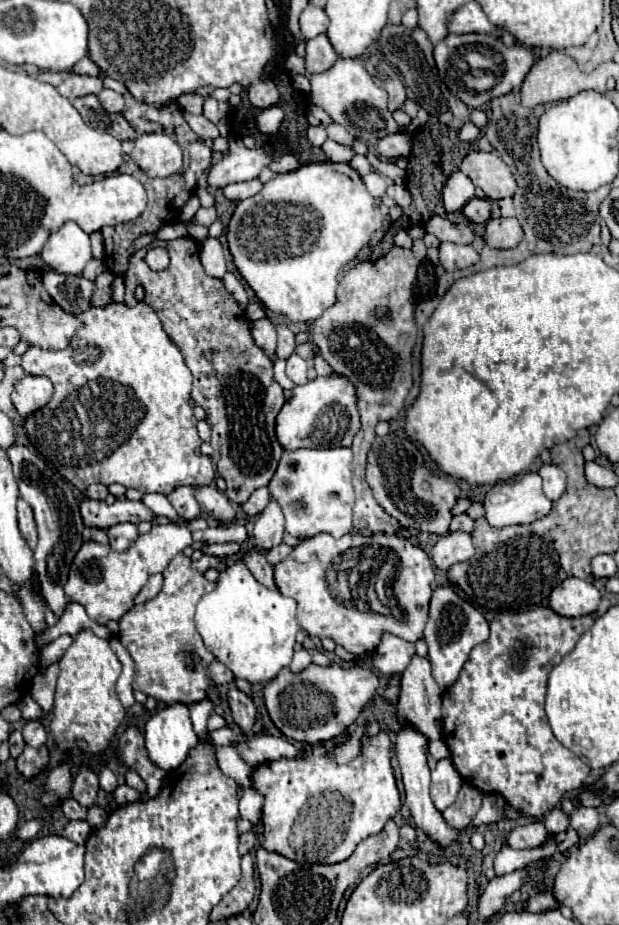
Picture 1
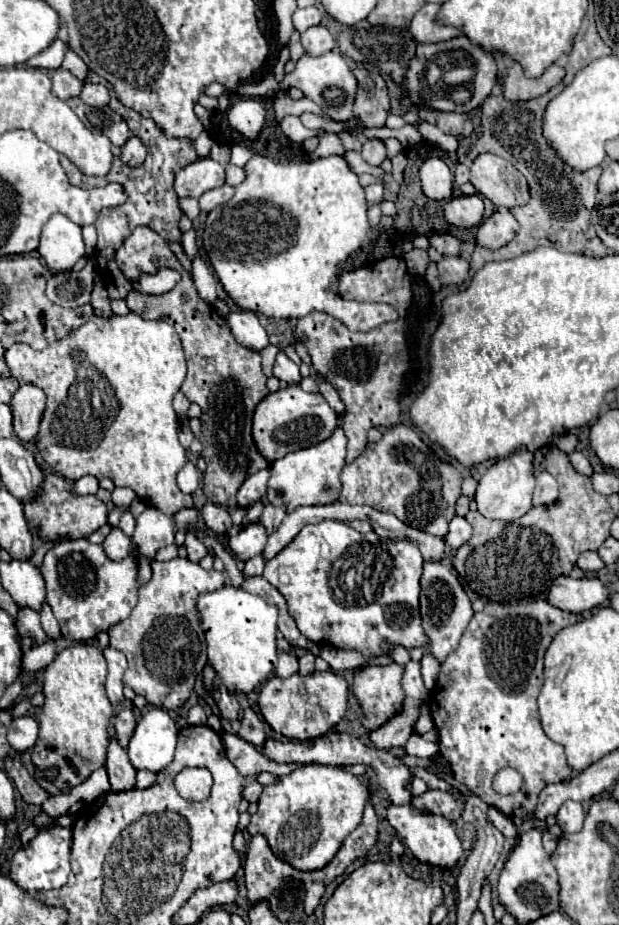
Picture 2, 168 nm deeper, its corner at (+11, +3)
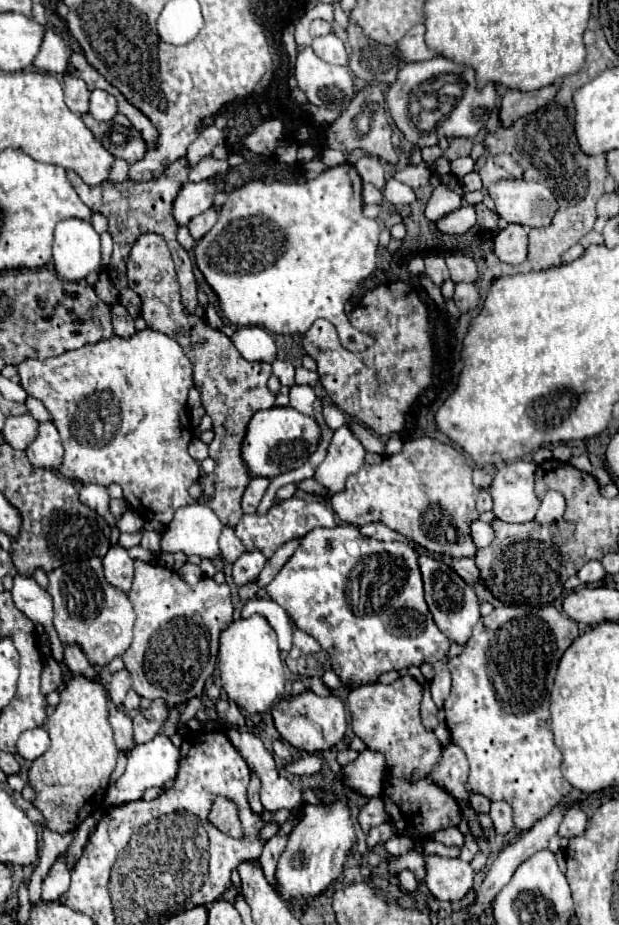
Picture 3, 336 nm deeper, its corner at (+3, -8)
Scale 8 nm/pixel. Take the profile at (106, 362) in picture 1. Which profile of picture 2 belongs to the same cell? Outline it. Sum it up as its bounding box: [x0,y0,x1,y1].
[5,312,193,518]

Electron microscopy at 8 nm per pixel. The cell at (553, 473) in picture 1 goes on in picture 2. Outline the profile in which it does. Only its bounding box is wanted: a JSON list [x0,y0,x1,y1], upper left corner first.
[533,472,557,506]

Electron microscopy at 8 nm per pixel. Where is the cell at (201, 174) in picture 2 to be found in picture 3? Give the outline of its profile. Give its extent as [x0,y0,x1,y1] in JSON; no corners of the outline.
[173,179,217,227]

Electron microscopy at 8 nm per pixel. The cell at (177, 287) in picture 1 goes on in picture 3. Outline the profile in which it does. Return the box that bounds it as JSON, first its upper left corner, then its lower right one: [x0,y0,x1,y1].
[127,233,275,527]

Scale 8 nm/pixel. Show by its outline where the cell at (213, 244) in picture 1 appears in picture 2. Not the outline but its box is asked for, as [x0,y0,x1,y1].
[191,256,217,304]

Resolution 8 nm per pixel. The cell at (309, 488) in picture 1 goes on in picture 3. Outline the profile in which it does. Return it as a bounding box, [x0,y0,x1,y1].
[315,425,365,497]

